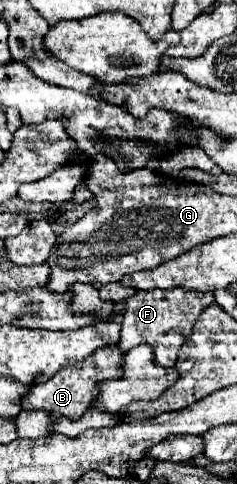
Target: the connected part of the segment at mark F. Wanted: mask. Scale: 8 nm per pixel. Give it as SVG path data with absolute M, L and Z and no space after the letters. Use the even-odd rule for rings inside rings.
M175 288L170 292L148 292L148 290L138 290L132 298L126 300L126 310L124 310L124 320L122 320L122 336L120 336L120 350L126 354L138 344L150 344L154 352L154 362L158 366L174 366L180 346L192 334L192 326L198 318L198 314L214 302L212 292L196 292L196 290L185 290Z

